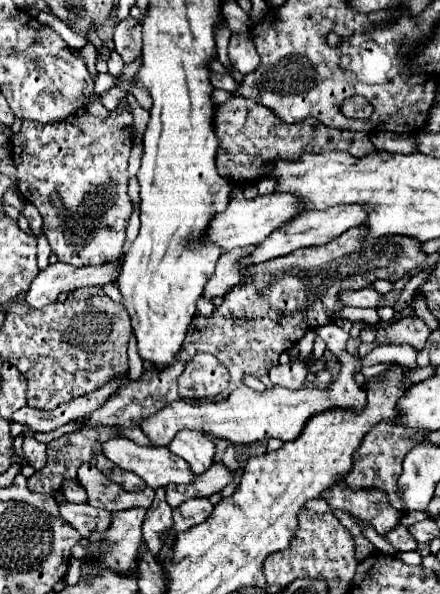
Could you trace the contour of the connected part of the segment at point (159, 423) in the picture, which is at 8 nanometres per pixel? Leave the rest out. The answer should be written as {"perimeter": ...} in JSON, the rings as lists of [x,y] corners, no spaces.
{"perimeter":[[[334,322],[319,327],[316,332],[323,338],[326,348],[336,355],[341,364],[341,374],[335,382],[329,384],[329,388],[319,390],[317,386],[301,386],[299,390],[287,390],[281,386],[273,386],[263,392],[255,392],[247,386],[241,386],[241,388],[233,390],[231,396],[223,402],[201,402],[201,404],[173,402],[173,404],[167,404],[157,414],[147,416],[141,424],[141,430],[149,436],[149,440],[155,446],[169,446],[169,442],[175,438],[175,434],[185,428],[213,434],[213,436],[225,438],[233,444],[255,444],[255,442],[269,440],[269,438],[279,438],[279,440],[287,442],[287,440],[295,440],[301,434],[305,422],[319,412],[325,412],[329,408],[361,410],[367,396],[365,396],[365,390],[361,386],[357,386],[353,380],[353,374],[359,368],[361,359],[346,350],[349,333]]]}

